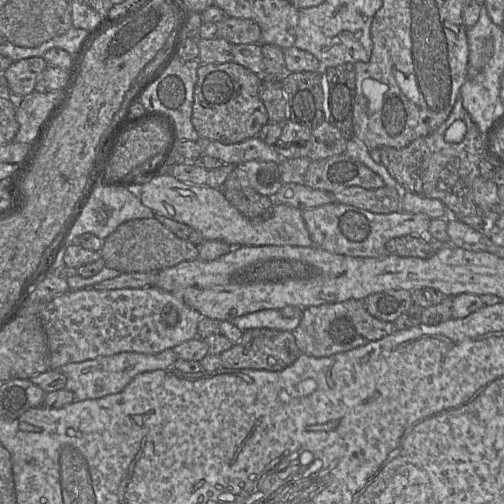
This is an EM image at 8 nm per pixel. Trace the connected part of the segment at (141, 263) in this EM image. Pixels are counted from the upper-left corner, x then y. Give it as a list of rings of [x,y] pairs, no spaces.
[[[134,219],[121,224],[103,241],[100,250],[106,267],[129,272],[159,272],[183,261],[195,260],[199,246],[177,237],[157,219]]]

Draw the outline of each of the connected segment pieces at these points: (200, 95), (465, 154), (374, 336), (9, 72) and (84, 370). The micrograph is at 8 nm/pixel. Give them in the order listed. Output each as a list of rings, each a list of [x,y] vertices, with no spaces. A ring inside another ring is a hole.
[[[232,62],[203,63],[197,69],[197,82],[194,89],[191,121],[200,137],[235,144],[258,136],[261,128],[269,122],[267,110],[259,96],[263,77],[253,73],[244,66]]]
[[[458,98],[447,120],[433,133],[417,138],[403,148],[382,147],[381,164],[386,167],[403,191],[440,200],[458,220],[489,236],[489,227],[493,222],[486,222],[486,216],[476,206],[472,192],[473,182],[480,176],[479,163],[485,156],[488,157],[486,141],[483,136],[463,107],[461,99]]]
[[[349,299],[343,302],[305,308],[300,324],[291,333],[301,353],[321,358],[380,340],[395,331],[393,322],[382,321],[373,317],[361,300]]]
[[[40,57],[13,62],[3,73],[7,80],[8,96],[24,97],[35,91],[35,84],[47,66]]]
[[[172,348],[155,354],[121,352],[110,356],[99,356],[83,362],[68,363],[57,368],[67,380],[65,389],[74,394],[75,401],[98,399],[121,392],[132,379],[143,372],[171,369],[178,359]]]

